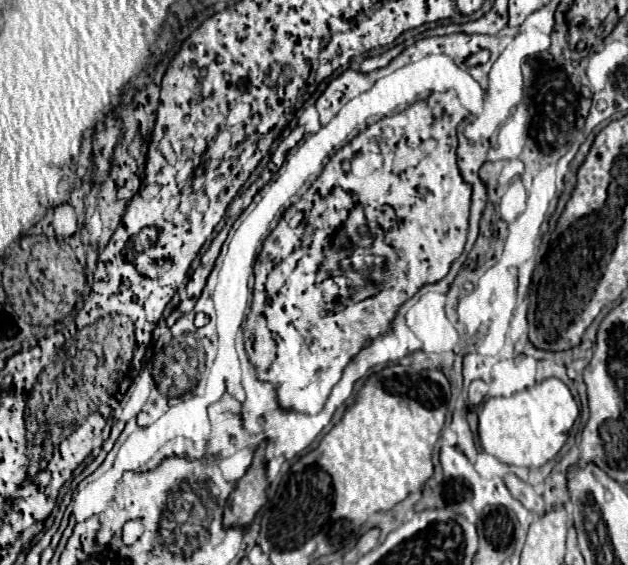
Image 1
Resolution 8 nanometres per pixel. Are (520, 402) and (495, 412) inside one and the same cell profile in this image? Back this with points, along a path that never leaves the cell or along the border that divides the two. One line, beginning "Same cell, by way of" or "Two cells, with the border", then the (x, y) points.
Same cell, by way of (508, 406)

